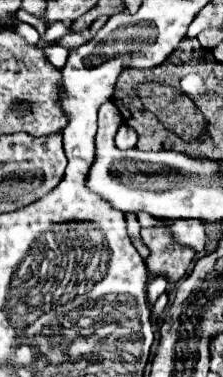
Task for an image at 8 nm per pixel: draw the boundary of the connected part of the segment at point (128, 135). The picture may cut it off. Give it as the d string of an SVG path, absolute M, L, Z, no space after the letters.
M121 125L115 135L115 145L119 149L133 149L137 145L137 133L129 125Z

